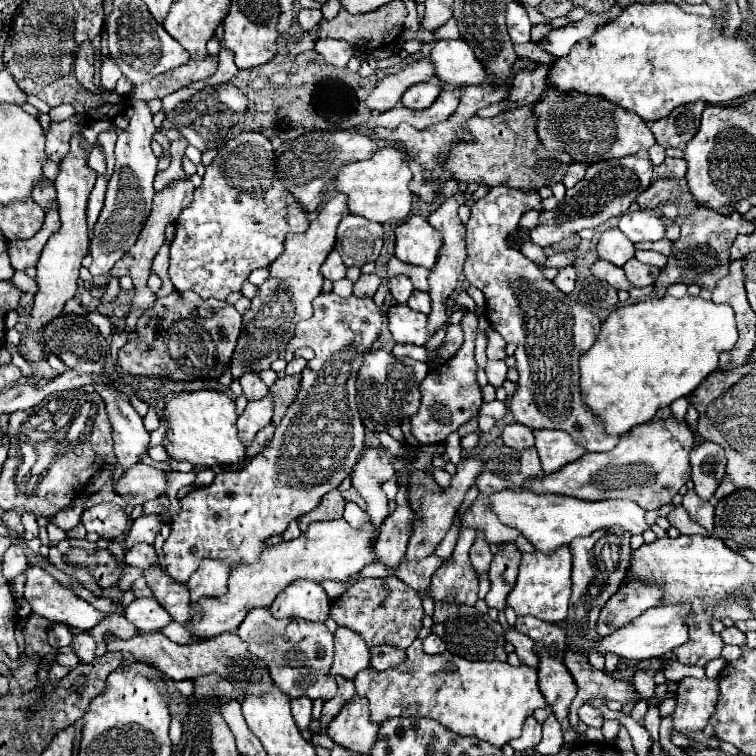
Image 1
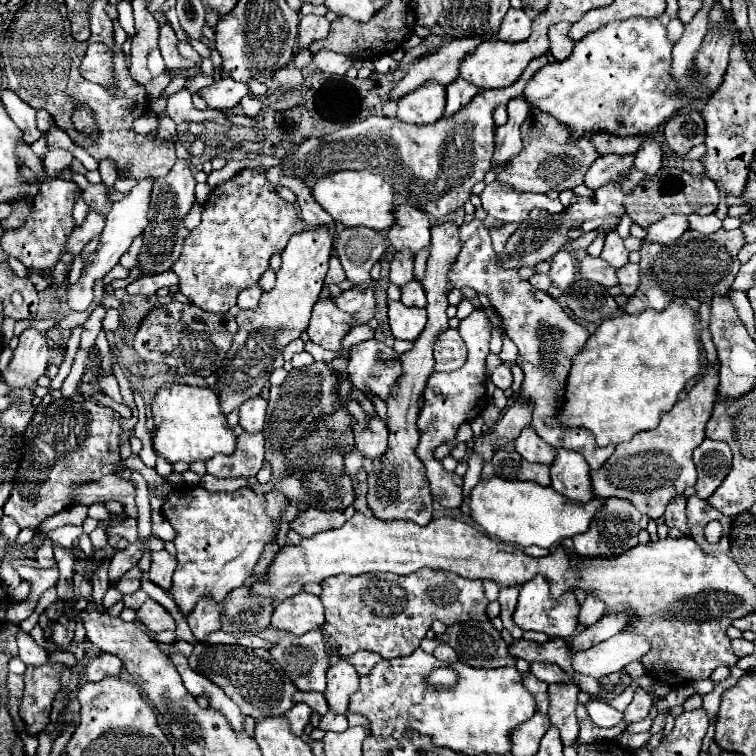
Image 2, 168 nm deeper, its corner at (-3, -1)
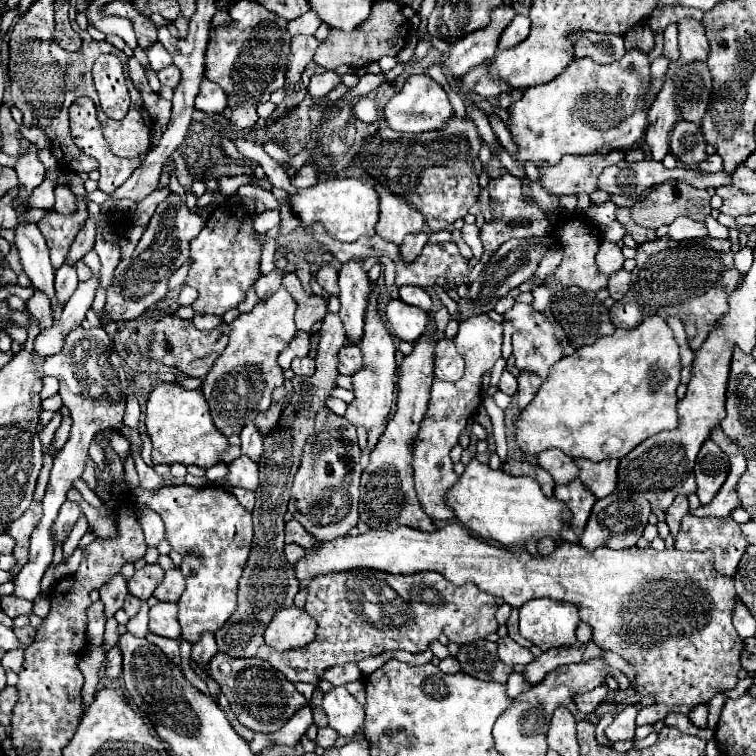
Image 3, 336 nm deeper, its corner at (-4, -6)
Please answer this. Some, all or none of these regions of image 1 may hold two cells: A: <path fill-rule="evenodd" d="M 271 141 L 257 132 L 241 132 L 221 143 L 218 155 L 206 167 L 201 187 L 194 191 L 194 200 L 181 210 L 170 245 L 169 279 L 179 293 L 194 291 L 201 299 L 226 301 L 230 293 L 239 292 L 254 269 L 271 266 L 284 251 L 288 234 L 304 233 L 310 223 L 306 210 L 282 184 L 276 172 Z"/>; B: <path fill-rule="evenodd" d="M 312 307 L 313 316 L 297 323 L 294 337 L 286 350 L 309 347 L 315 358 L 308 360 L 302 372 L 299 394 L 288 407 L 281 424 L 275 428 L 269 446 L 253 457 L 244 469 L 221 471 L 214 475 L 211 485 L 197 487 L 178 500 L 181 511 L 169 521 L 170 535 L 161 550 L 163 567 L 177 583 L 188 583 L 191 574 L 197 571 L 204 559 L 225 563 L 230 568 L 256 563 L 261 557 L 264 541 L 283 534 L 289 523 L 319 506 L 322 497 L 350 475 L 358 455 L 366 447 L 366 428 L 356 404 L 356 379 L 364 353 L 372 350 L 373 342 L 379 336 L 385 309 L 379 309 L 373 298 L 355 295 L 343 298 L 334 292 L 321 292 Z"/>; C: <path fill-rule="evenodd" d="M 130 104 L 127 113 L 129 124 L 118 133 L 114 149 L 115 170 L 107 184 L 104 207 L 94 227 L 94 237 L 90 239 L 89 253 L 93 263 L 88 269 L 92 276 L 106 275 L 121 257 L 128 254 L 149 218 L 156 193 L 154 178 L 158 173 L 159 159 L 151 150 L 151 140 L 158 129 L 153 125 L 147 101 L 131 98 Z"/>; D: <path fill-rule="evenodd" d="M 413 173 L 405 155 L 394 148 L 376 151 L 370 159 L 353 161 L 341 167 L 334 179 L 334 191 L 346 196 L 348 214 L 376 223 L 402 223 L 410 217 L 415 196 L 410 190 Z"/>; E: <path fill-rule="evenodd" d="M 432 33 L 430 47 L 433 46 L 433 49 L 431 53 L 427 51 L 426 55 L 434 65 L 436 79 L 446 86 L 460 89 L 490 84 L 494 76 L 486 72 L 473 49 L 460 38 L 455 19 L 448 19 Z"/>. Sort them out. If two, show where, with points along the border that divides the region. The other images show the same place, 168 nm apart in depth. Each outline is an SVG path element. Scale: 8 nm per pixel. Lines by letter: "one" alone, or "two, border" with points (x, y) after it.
A: one
B: one
C: one
D: one
E: two, border (459, 38), (440, 39), (432, 42)

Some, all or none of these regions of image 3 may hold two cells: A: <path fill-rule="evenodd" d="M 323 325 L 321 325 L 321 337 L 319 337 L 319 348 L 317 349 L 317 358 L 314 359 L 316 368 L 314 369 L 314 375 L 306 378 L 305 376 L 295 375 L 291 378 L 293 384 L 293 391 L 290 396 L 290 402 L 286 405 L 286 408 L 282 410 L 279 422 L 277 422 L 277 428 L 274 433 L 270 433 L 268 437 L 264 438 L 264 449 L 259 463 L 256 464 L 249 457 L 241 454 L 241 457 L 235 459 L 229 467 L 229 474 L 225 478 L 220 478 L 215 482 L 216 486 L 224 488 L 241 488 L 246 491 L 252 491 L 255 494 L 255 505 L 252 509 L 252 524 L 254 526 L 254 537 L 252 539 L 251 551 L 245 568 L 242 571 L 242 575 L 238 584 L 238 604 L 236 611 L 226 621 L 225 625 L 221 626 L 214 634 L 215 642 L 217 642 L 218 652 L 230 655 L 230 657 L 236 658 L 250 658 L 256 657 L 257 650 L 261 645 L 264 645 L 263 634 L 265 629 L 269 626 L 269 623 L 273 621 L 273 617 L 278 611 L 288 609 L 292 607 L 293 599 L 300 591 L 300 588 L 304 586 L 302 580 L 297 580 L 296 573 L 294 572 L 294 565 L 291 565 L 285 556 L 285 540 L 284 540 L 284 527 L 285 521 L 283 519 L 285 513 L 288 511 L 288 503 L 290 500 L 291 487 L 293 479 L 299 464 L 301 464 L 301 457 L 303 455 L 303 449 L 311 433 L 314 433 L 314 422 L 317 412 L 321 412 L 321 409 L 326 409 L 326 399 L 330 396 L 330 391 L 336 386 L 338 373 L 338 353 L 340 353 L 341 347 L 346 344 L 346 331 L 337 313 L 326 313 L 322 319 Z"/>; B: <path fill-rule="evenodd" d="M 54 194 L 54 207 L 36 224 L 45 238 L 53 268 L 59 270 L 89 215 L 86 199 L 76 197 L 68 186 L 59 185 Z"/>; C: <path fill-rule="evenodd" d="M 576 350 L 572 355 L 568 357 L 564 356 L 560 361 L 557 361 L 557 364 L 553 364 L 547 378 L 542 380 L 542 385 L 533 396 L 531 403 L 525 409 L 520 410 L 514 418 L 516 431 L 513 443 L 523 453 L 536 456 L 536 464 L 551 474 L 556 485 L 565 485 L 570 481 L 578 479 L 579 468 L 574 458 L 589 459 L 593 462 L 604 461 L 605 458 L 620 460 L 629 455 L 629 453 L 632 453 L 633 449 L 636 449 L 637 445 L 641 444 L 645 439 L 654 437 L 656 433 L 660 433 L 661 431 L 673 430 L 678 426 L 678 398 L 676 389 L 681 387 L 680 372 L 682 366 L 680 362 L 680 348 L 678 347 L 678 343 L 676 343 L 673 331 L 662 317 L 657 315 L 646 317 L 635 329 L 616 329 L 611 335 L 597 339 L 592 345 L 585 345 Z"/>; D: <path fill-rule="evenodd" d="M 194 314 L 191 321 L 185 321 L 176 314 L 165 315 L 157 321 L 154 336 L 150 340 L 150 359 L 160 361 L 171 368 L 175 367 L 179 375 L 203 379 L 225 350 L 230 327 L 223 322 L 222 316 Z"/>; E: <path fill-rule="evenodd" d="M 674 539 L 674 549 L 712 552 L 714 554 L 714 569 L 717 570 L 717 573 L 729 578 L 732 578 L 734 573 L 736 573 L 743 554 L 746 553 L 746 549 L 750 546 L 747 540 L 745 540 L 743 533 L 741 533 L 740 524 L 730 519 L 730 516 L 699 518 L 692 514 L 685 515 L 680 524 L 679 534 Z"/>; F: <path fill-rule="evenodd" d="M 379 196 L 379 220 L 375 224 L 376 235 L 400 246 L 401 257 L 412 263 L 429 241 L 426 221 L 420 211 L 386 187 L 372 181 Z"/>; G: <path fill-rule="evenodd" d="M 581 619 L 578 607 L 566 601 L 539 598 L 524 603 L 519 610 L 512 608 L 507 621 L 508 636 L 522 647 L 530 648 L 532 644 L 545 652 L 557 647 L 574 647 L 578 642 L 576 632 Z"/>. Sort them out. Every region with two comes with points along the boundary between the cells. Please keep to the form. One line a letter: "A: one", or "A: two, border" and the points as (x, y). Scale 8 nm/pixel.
A: two, border (258, 464), (258, 484), (254, 491)
B: two, border (78, 197), (76, 199), (76, 210), (68, 215), (57, 212), (52, 207)
C: two, border (536, 456), (546, 448), (555, 447), (573, 458)
D: two, border (192, 320), (199, 329), (204, 330), (214, 328), (223, 322)
E: one
F: two, border (425, 231), (420, 230), (408, 233), (400, 245)
G: two, border (518, 610), (518, 631), (532, 643)

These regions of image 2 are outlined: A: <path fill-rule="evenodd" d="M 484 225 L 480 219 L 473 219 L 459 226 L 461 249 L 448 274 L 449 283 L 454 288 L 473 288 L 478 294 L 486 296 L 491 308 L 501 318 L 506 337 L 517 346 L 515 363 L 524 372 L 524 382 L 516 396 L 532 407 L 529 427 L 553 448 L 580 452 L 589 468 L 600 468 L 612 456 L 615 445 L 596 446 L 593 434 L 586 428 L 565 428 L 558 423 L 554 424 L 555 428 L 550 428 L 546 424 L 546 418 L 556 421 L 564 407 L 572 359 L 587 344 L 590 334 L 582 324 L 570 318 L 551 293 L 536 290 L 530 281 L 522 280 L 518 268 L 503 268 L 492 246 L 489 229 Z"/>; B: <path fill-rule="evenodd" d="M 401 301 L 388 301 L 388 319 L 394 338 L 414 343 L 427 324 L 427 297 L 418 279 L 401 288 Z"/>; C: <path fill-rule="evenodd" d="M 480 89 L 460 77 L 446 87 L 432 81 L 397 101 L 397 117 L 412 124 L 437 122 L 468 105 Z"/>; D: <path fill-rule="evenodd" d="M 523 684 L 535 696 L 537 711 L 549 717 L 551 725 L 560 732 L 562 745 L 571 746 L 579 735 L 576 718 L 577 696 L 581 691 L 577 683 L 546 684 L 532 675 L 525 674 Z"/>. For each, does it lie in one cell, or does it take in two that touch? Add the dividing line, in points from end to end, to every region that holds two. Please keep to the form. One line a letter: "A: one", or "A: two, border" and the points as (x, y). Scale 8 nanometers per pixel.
A: one
B: two, border (401, 300), (405, 305), (425, 308)
C: two, border (446, 87), (445, 102), (443, 116)
D: two, border (548, 685), (546, 692), (549, 716)

